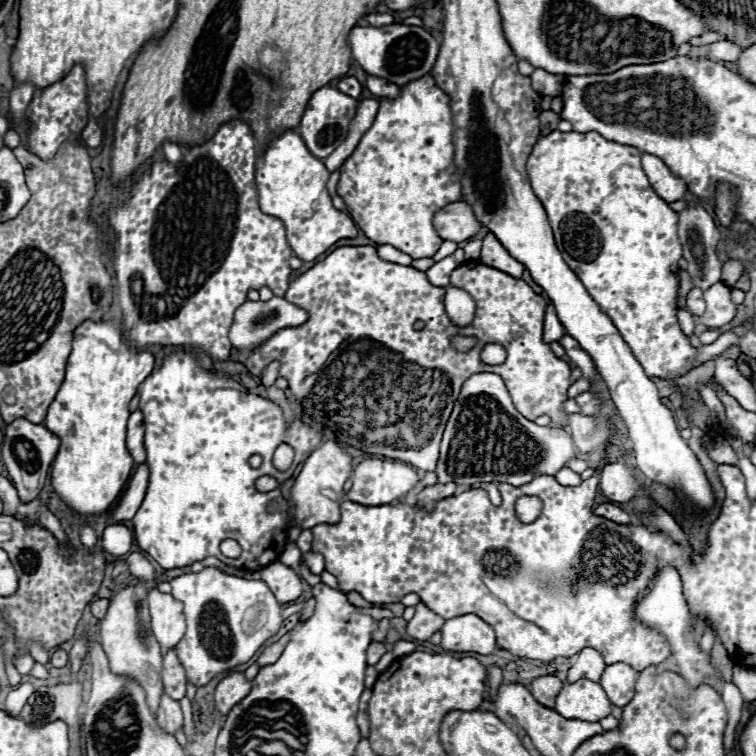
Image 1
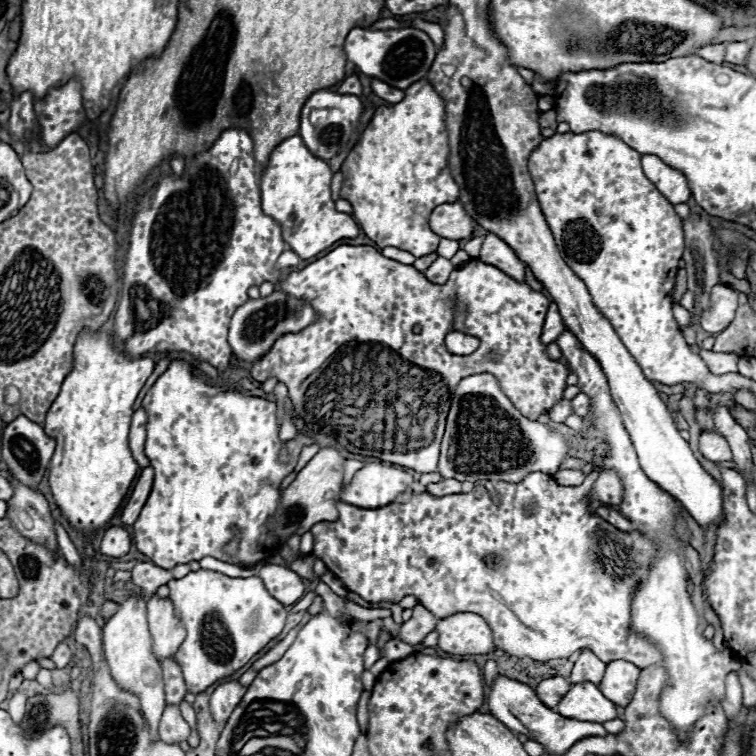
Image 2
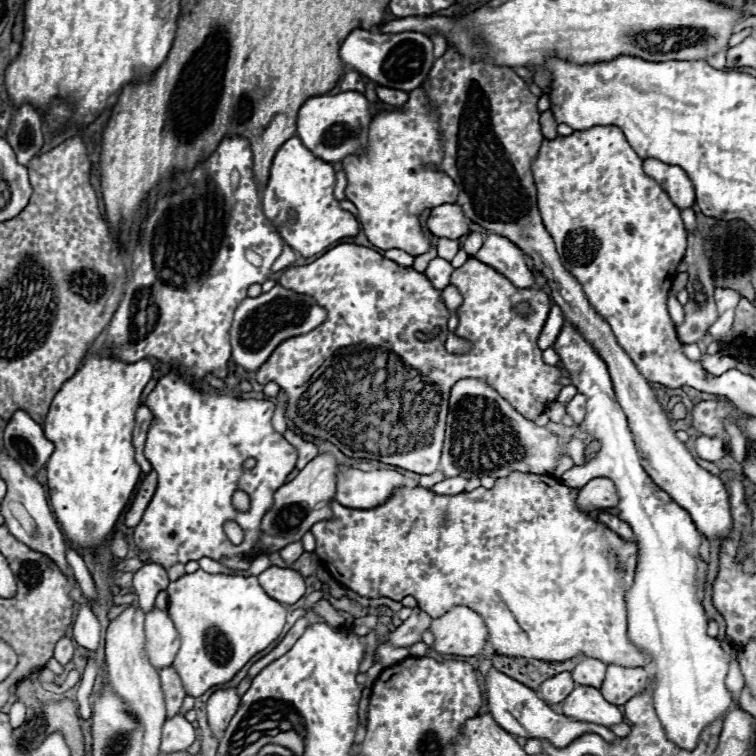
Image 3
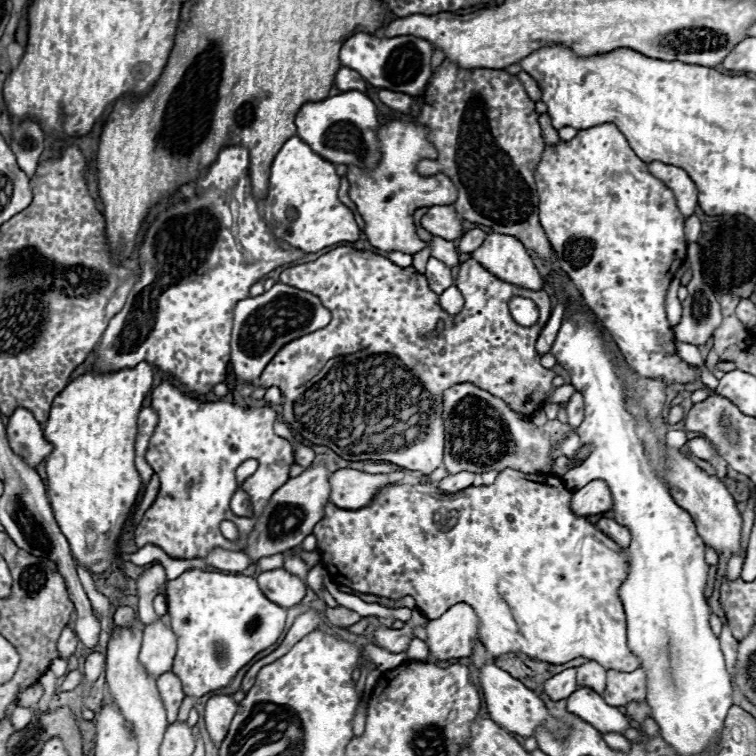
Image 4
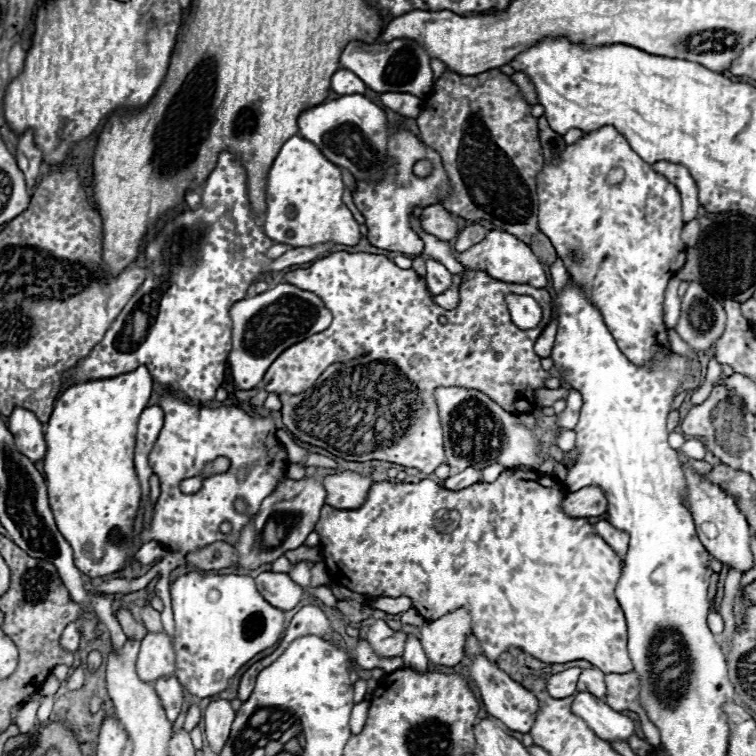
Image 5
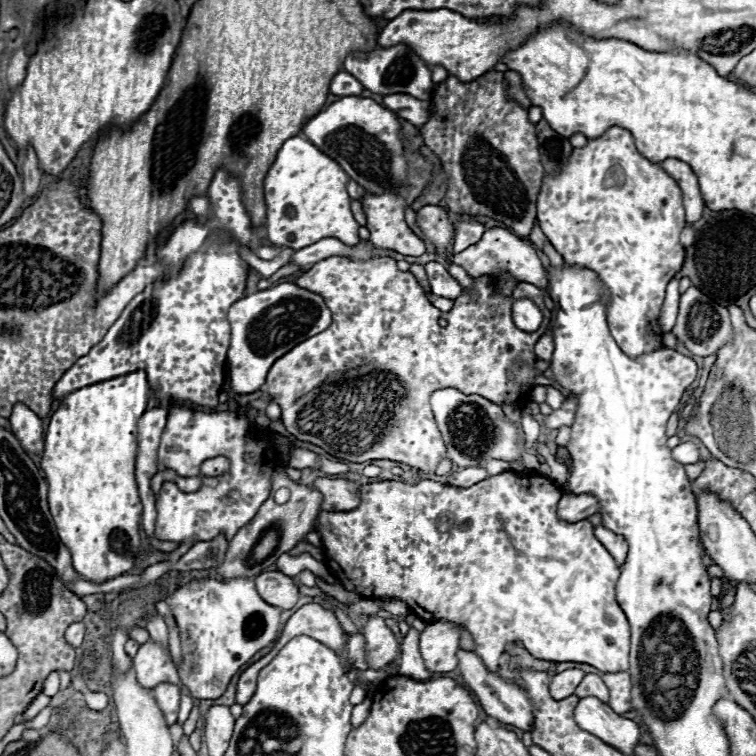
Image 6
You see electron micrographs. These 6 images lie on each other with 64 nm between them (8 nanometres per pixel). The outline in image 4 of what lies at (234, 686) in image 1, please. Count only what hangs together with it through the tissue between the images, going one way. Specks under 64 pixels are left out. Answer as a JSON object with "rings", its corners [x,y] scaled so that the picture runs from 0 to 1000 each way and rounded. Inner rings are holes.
{"rings":[[[280,921],[275,926],[270,952],[272,952],[272,966],[286,987],[291,987],[296,974],[302,971],[302,958],[307,955],[312,937],[315,934],[307,921]]]}

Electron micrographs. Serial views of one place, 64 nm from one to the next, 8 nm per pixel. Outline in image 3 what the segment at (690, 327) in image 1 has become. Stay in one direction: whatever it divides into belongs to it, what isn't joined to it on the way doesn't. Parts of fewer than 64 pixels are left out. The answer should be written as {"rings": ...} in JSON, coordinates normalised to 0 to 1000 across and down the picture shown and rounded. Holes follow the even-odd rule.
{"rings":[[[886,386],[884,392],[884,413],[886,413],[886,421],[892,429],[899,429],[905,423],[905,410],[902,410],[902,402],[894,397],[894,389]]]}

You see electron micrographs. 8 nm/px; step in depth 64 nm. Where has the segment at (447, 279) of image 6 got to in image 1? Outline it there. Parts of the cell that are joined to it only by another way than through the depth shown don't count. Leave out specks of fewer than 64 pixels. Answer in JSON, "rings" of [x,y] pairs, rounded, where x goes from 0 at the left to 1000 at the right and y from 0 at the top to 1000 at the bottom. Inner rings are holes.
{"rings":[[[593,339],[587,344],[579,344],[571,354],[563,357],[563,365],[571,376],[577,378],[593,378],[593,368],[595,368],[595,360],[603,357],[606,349],[601,347],[601,339]]]}

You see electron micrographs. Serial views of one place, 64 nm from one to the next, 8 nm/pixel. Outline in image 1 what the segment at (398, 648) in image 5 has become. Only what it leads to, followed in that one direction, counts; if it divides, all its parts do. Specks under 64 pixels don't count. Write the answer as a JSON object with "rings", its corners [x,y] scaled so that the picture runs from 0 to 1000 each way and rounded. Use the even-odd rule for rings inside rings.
{"rings":[[[561,799],[550,802],[548,817],[537,825],[537,841],[545,847],[566,847],[574,836],[579,836],[587,825],[587,817],[566,807]]]}

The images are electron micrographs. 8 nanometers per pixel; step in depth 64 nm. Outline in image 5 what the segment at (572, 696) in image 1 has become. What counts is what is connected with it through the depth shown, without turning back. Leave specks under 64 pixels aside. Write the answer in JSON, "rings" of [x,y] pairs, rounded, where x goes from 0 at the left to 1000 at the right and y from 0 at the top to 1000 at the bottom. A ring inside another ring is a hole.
{"rings":[[[778,915],[762,918],[757,929],[757,942],[765,950],[770,950],[778,958],[778,963],[788,968],[788,974],[794,974],[802,981],[810,979],[828,981],[839,971],[839,955],[831,947],[810,939],[804,931],[799,931],[796,926]]]}

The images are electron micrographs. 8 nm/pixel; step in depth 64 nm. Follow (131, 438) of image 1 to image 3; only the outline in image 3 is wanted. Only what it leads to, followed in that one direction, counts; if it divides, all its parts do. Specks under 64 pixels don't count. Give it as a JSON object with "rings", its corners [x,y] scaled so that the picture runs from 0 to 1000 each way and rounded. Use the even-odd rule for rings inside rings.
{"rings":[[[185,537],[183,545],[180,545],[180,566],[177,566],[177,579],[175,579],[175,587],[180,593],[180,611],[185,614],[188,619],[188,627],[196,627],[201,622],[201,616],[196,614],[196,608],[190,606],[190,587],[193,587],[193,574],[196,574],[196,566],[201,561],[201,545],[193,540],[193,537]]]}

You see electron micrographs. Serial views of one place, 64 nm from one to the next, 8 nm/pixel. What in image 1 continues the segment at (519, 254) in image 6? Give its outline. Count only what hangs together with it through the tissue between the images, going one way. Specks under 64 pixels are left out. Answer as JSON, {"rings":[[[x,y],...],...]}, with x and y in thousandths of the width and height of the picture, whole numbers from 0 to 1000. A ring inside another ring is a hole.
{"rings":[[[643,310],[638,323],[638,336],[632,341],[638,349],[651,352],[656,357],[664,357],[680,368],[690,368],[693,349],[688,349],[683,341],[672,336],[672,331],[661,323],[661,317],[653,310]]]}

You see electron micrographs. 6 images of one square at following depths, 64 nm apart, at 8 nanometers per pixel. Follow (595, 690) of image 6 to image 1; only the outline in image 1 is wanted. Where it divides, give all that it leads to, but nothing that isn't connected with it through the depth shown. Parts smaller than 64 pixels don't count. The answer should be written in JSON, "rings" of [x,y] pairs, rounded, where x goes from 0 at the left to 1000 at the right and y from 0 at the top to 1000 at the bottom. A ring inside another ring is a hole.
{"rings":[[[772,857],[765,865],[765,873],[751,886],[751,902],[762,902],[762,899],[770,899],[770,897],[791,902],[799,884],[802,884],[802,878],[799,878],[796,868],[786,857]]]}

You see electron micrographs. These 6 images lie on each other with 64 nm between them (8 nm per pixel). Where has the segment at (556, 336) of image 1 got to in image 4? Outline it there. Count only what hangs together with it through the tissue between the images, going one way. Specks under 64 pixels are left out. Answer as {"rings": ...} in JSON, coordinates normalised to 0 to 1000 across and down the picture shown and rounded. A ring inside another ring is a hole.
{"rings":[[[735,402],[733,410],[730,410],[730,415],[728,415],[725,429],[720,431],[720,437],[714,439],[712,452],[709,452],[709,463],[712,463],[714,468],[728,466],[728,460],[730,460],[730,455],[733,455],[733,450],[735,450],[735,442],[738,442],[738,437],[741,437],[741,429],[743,429],[743,415],[746,415],[746,405],[743,405],[743,402]]]}

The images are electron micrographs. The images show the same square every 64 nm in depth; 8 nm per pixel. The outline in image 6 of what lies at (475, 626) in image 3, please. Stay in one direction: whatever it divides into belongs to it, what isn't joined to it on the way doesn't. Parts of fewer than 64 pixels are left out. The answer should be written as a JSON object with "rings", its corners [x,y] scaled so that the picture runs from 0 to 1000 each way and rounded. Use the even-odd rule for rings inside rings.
{"rings":[[[574,823],[556,839],[556,865],[571,892],[595,889],[603,884],[603,860],[608,857],[606,831],[608,828],[601,823]]]}

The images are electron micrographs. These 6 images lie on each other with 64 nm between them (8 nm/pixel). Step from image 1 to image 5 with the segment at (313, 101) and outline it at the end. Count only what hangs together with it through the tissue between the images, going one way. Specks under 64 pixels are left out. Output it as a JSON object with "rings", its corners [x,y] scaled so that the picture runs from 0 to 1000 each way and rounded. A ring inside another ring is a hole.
{"rings":[[[460,124],[450,127],[447,132],[415,140],[394,156],[394,167],[405,185],[421,193],[421,198],[434,212],[463,225],[471,238],[500,241],[521,217],[521,212],[513,206],[513,185],[519,177],[513,153],[503,140],[479,124]]]}

